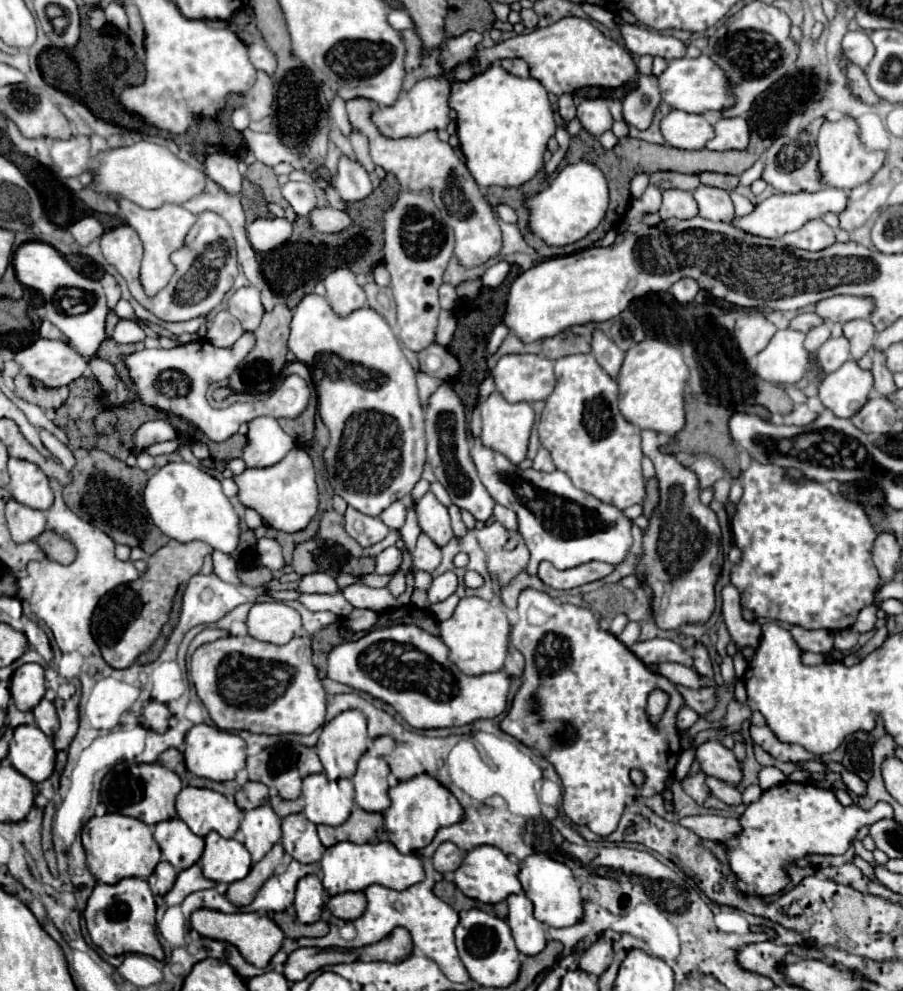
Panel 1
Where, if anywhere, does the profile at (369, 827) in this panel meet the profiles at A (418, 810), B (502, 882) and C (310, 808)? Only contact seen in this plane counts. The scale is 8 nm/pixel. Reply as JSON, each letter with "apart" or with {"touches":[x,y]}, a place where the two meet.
{"A":{"touches":[382,821]},"B":"apart","C":{"touches":[338,824]}}

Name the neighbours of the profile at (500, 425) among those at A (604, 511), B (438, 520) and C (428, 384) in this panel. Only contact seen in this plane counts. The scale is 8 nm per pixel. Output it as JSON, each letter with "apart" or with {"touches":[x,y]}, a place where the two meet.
{"A":{"touches":[497,452]},"B":"apart","C":"apart"}

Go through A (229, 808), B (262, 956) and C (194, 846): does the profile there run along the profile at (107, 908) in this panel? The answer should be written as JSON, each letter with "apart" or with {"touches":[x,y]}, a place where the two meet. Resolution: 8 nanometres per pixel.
{"A":"apart","B":"apart","C":"apart"}

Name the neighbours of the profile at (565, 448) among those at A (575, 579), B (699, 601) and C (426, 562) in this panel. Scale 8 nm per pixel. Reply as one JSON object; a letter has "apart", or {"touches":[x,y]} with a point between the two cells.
{"A":"apart","B":{"touches":[641,443]},"C":"apart"}

